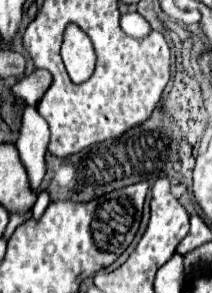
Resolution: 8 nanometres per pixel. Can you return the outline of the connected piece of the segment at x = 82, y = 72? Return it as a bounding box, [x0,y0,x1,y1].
[62,24,96,82]

